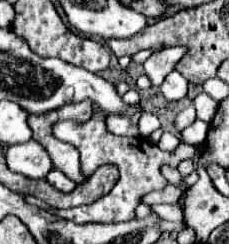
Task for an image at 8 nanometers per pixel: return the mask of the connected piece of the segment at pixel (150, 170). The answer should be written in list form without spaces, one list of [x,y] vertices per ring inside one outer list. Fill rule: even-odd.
[[[95,114],[89,122],[85,124],[75,124],[75,122],[59,122],[55,124],[55,138],[73,144],[79,154],[81,154],[81,174],[85,178],[89,178],[95,168],[103,166],[103,164],[115,164],[119,168],[119,180],[113,186],[113,190],[107,196],[101,196],[99,200],[95,200],[93,204],[85,204],[85,206],[77,206],[71,210],[53,210],[53,208],[45,208],[47,212],[61,216],[65,220],[71,220],[75,224],[87,224],[87,222],[127,222],[135,218],[135,208],[141,204],[141,198],[149,192],[155,190],[163,190],[167,186],[165,176],[161,174],[161,166],[169,164],[171,168],[177,168],[177,164],[181,160],[193,160],[201,150],[199,146],[189,146],[189,144],[179,144],[173,152],[163,152],[159,150],[155,144],[151,144],[149,140],[141,138],[141,136],[113,136],[107,132],[105,128],[105,114]]]

